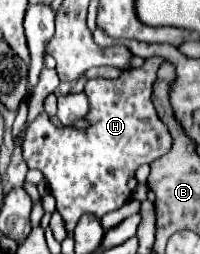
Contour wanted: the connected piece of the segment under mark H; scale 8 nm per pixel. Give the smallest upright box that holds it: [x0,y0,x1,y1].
[22,56,172,232]

